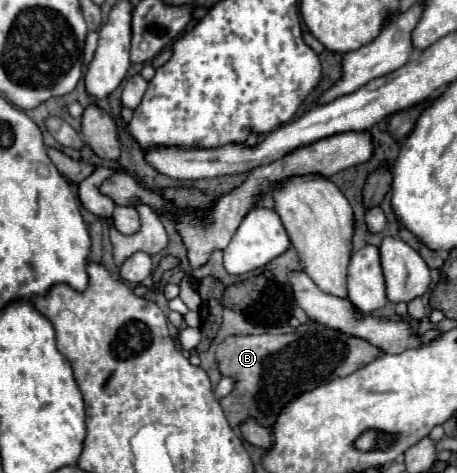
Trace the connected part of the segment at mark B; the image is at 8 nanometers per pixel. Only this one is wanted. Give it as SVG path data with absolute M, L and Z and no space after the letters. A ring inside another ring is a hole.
M332 329L318 333L286 333L286 335L252 335L252 337L228 337L216 349L222 375L236 379L236 387L226 395L220 405L232 427L244 419L254 417L258 423L272 427L280 407L298 395L334 377L350 375L362 365L374 361L380 349L364 339L348 337ZM272 361L272 373L270 373Z

